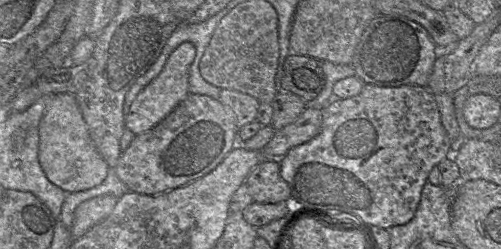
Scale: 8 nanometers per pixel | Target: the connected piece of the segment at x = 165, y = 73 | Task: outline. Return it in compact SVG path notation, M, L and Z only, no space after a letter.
M182 43L169 56L160 74L152 80L132 102L124 117L125 129L142 134L159 124L189 95L189 70L196 55L191 43Z

